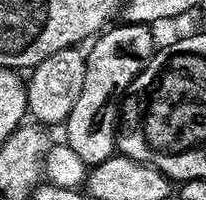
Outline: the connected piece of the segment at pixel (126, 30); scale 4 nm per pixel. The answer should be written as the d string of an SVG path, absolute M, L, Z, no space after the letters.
M118 25L104 29L90 43L91 50L86 51L85 84L81 84L81 96L77 96L77 104L73 104L73 112L69 112L65 123L65 145L73 148L89 168L99 166L116 153L117 123L123 95L130 90L131 81L143 71L143 63L150 60L157 49L150 25Z

